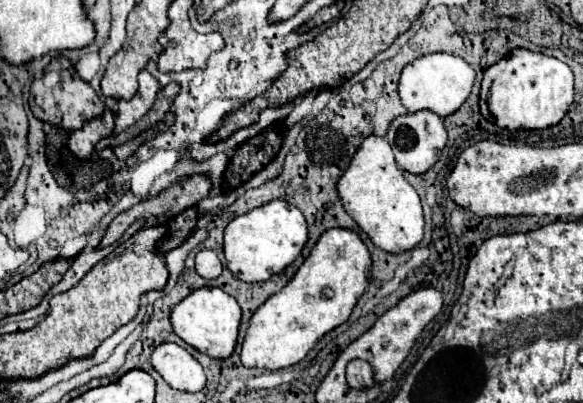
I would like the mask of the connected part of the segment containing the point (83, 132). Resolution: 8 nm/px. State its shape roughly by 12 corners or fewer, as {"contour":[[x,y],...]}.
{"contour":[[92,119],[70,133],[68,149],[78,159],[92,155],[96,143],[112,135],[104,121]]}

